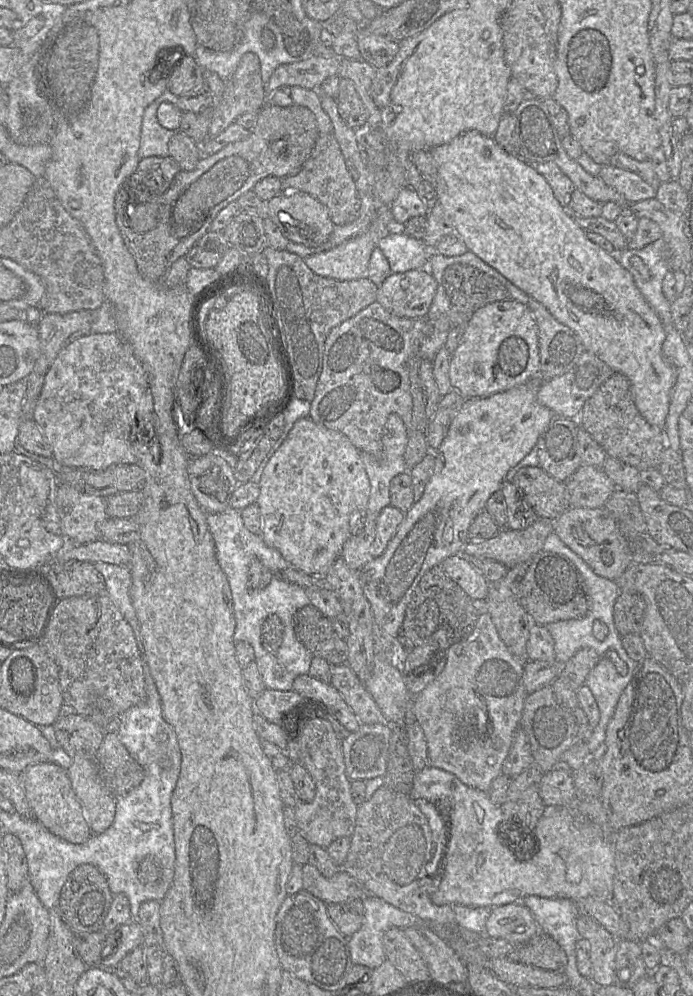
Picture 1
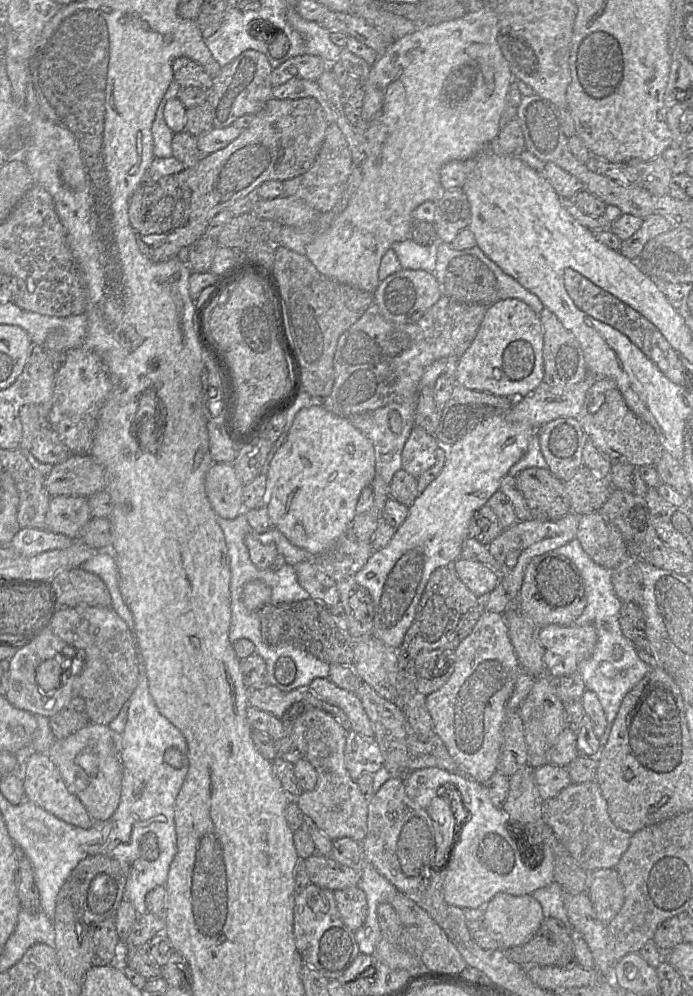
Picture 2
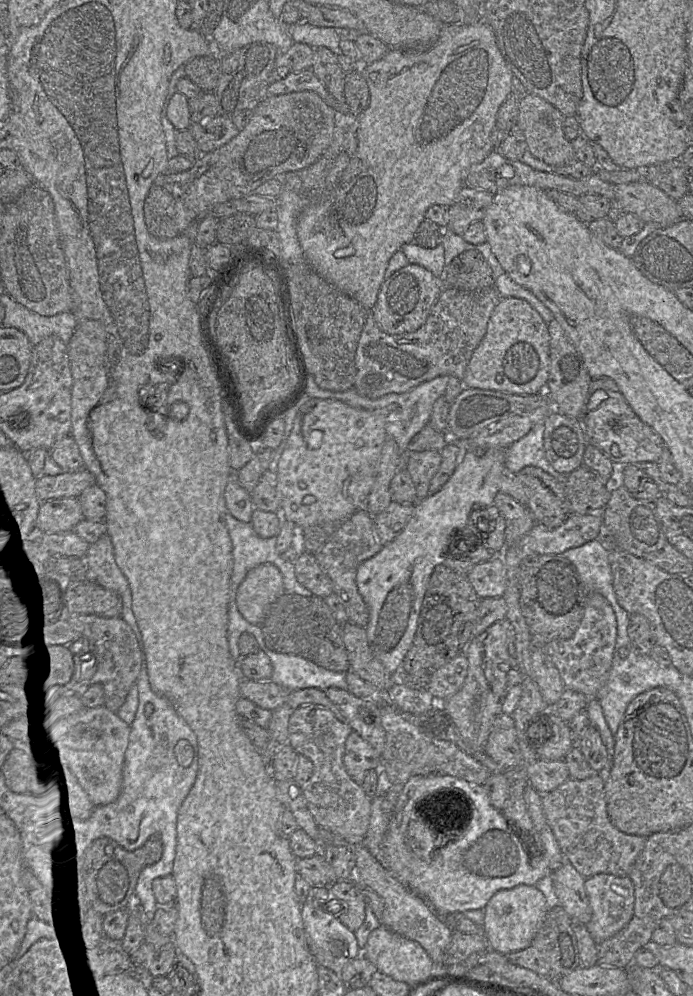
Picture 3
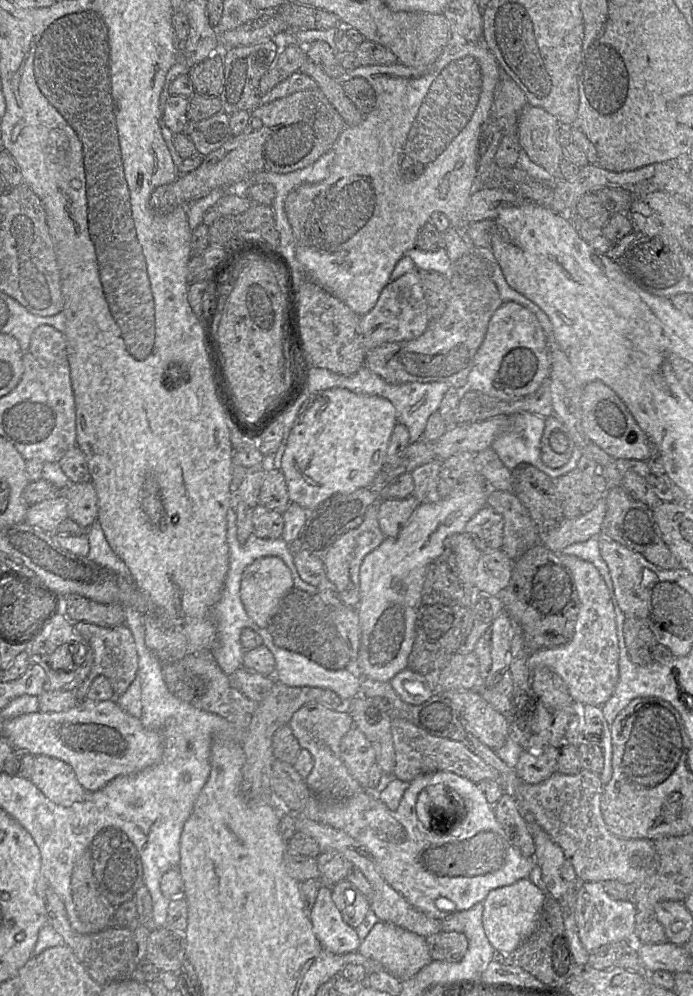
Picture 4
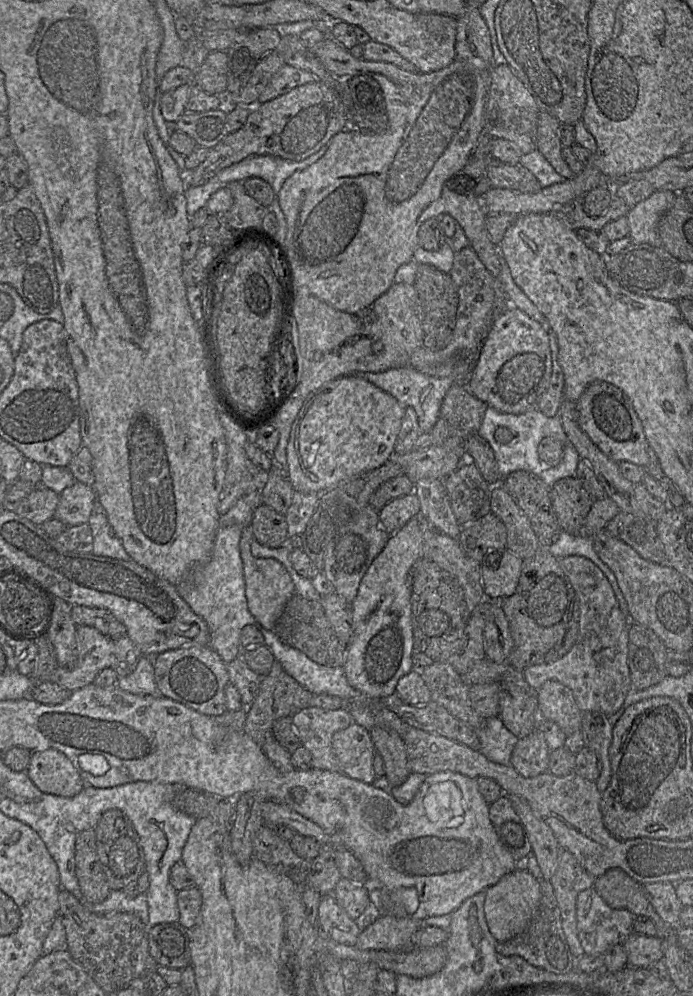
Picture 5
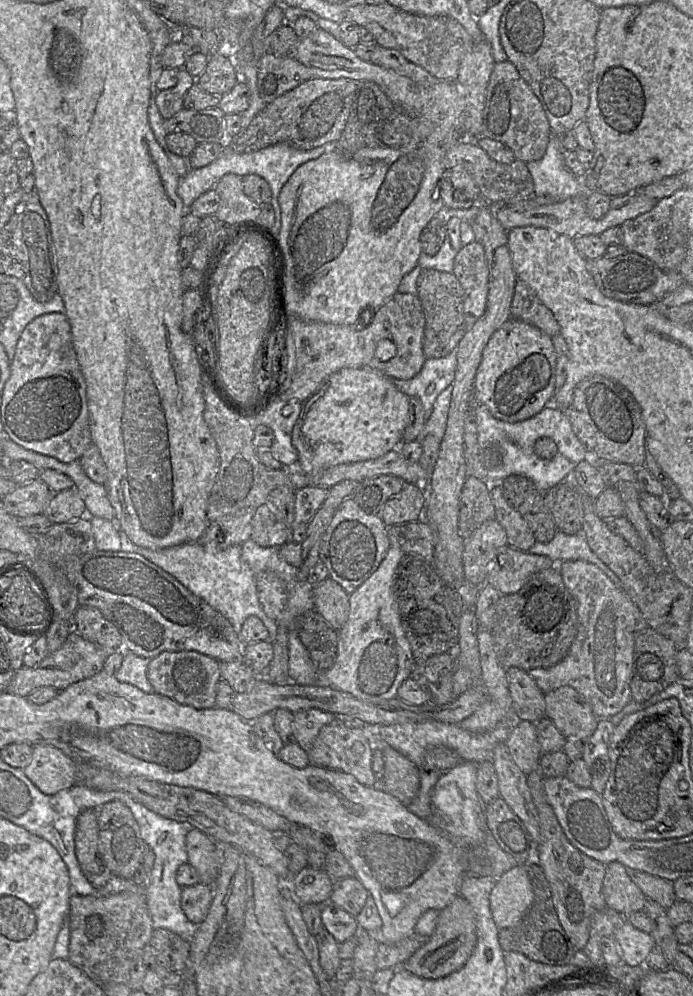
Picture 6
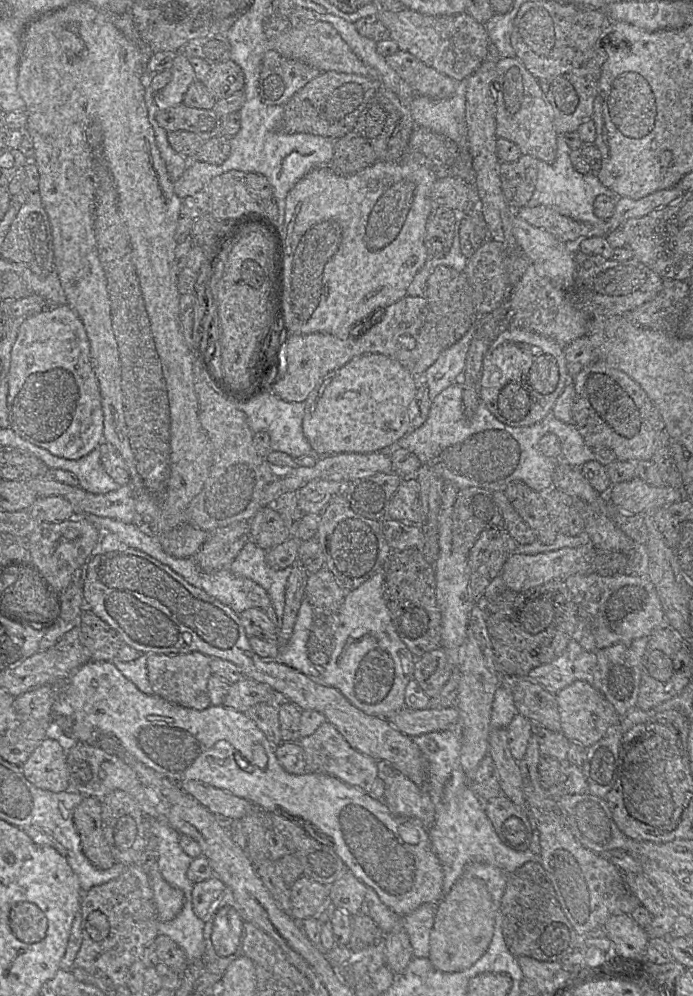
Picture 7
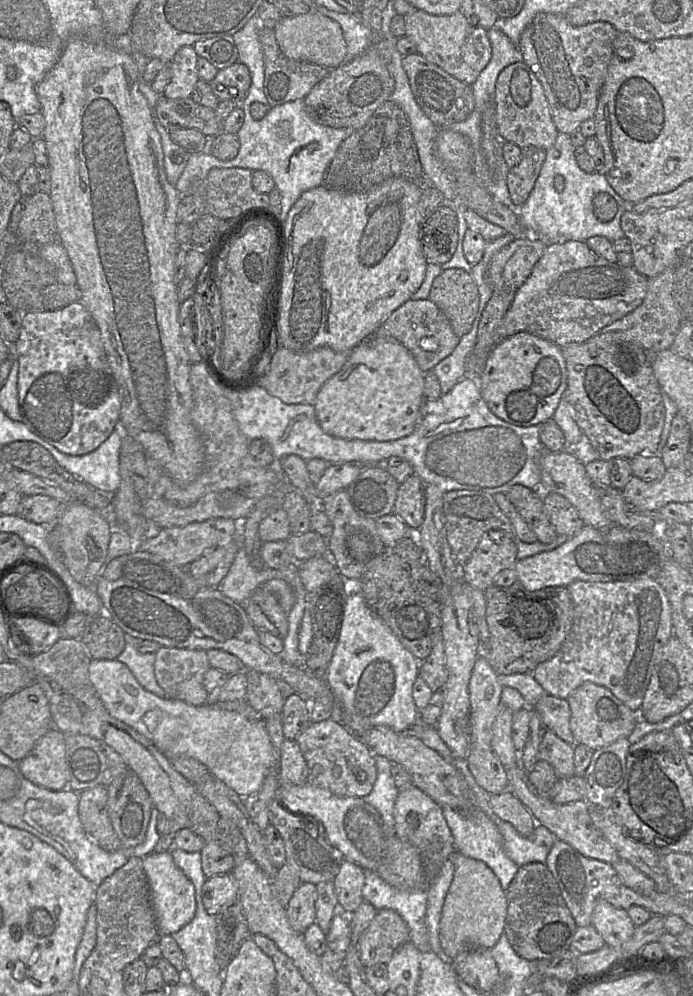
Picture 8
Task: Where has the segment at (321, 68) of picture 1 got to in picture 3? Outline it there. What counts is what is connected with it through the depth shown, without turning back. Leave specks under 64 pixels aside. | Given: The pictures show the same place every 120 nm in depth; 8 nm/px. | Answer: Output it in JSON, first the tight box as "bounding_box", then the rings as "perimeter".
{"bounding_box":[270,43,314,84],"perimeter":[[[295,43],[287,53],[276,58],[274,69],[270,75],[270,84],[285,79],[290,73],[312,70],[314,63],[314,49]]]}

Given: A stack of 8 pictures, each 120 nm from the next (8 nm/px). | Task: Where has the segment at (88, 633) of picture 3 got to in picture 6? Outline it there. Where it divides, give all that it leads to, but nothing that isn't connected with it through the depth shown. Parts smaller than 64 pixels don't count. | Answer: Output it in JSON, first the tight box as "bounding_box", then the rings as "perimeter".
{"bounding_box":[5,630,119,697],"perimeter":[[[72,630],[62,646],[55,652],[48,653],[48,655],[38,665],[31,668],[22,666],[20,669],[16,670],[10,684],[5,691],[18,696],[27,697],[31,692],[40,687],[50,686],[56,688],[58,691],[63,690],[75,682],[89,678],[100,672],[103,668],[106,658],[115,651],[119,650],[102,648],[94,644],[93,642],[83,638],[75,630]]]}

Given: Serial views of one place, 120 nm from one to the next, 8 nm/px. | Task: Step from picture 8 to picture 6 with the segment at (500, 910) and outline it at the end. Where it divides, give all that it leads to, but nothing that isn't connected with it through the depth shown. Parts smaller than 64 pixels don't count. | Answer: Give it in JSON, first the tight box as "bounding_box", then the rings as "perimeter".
{"bounding_box":[402,894,477,979],"perimeter":[[[459,894],[439,911],[434,933],[404,962],[402,968],[427,979],[438,979],[459,970],[469,959],[477,943],[475,914],[468,903]]]}

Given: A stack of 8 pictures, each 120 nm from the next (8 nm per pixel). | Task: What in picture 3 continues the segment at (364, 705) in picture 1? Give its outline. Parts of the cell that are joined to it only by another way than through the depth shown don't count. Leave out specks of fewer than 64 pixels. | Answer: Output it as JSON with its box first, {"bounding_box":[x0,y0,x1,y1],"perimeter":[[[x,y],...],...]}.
{"bounding_box":[381,707,490,785],"perimeter":[[[381,707],[381,723],[385,731],[385,746],[381,755],[381,768],[394,784],[405,782],[417,775],[446,774],[472,784],[484,785],[490,771],[479,761],[450,741],[426,735],[405,719],[396,707]]]}

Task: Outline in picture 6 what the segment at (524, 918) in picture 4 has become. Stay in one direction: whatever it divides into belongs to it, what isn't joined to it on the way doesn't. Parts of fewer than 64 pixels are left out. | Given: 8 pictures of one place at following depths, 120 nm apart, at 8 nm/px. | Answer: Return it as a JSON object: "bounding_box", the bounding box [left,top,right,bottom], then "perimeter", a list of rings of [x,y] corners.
{"bounding_box":[489,865,534,930],"perimeter":[[[518,865],[495,880],[489,904],[499,930],[516,925],[534,901],[534,893],[525,866]]]}

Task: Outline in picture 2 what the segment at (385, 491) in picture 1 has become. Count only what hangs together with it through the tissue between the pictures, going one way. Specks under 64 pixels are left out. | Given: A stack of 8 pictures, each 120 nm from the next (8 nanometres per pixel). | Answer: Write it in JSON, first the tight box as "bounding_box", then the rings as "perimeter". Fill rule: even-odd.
{"bounding_box":[347,402,416,485],"perimeter":[[[393,402],[373,411],[366,411],[347,417],[351,424],[373,444],[375,453],[375,477],[380,477],[387,485],[390,485],[394,474],[402,469],[402,451],[415,425],[415,412],[416,404],[414,403],[399,404]],[[392,413],[398,413],[401,416],[402,431],[400,434],[395,434],[390,429],[389,418]]]}

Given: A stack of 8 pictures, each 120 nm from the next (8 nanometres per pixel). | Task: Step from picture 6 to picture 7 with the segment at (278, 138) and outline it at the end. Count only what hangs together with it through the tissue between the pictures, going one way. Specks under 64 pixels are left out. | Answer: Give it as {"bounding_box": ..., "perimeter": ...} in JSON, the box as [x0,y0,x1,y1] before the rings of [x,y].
{"bounding_box":[281,71,381,140],"perimeter":[[[335,71],[322,72],[283,105],[281,132],[308,133],[337,140],[354,128],[360,113],[381,86],[378,80],[370,77]]]}

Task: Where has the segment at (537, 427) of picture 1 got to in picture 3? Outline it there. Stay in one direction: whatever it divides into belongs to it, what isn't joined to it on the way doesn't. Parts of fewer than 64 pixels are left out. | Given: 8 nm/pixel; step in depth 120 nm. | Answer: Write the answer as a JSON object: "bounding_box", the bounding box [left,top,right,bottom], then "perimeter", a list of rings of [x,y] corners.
{"bounding_box":[357,447,506,675],"perimeter":[[[465,447],[462,461],[441,490],[418,500],[414,512],[402,532],[393,541],[384,545],[376,555],[358,567],[357,587],[369,610],[369,622],[365,627],[367,639],[373,655],[391,675],[397,675],[413,644],[422,603],[434,568],[444,563],[452,540],[459,536],[461,534],[459,532],[466,527],[471,512],[494,504],[494,498],[500,491],[500,478],[506,467],[505,464],[505,449],[473,450]]]}

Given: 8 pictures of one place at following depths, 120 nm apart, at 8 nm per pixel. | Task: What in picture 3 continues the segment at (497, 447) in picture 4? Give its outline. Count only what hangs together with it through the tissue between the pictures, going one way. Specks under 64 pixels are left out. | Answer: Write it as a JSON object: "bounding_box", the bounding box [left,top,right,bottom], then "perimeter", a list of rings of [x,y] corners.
{"bounding_box":[505,421,567,483],"perimeter":[[[544,421],[536,423],[526,435],[507,447],[505,466],[515,474],[527,466],[539,467],[563,483],[567,475],[553,469],[546,458],[544,428]]]}

